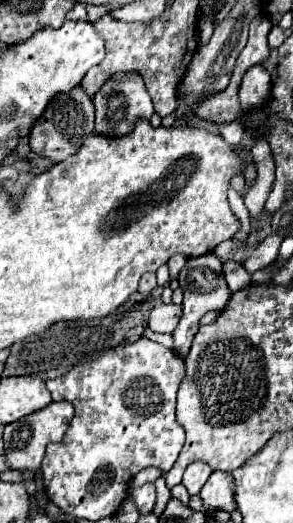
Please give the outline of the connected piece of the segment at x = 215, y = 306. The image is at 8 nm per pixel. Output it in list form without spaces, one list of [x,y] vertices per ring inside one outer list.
[[[199,256],[199,258],[189,258],[187,264],[183,266],[183,270],[179,272],[179,286],[183,288],[183,316],[177,324],[177,328],[173,330],[173,338],[175,338],[175,346],[173,352],[179,358],[185,358],[189,352],[189,346],[197,334],[197,324],[203,318],[203,314],[207,314],[209,310],[217,310],[221,312],[227,306],[227,298],[231,296],[231,290],[225,286],[225,278],[221,274],[221,266],[223,262],[213,256]]]

